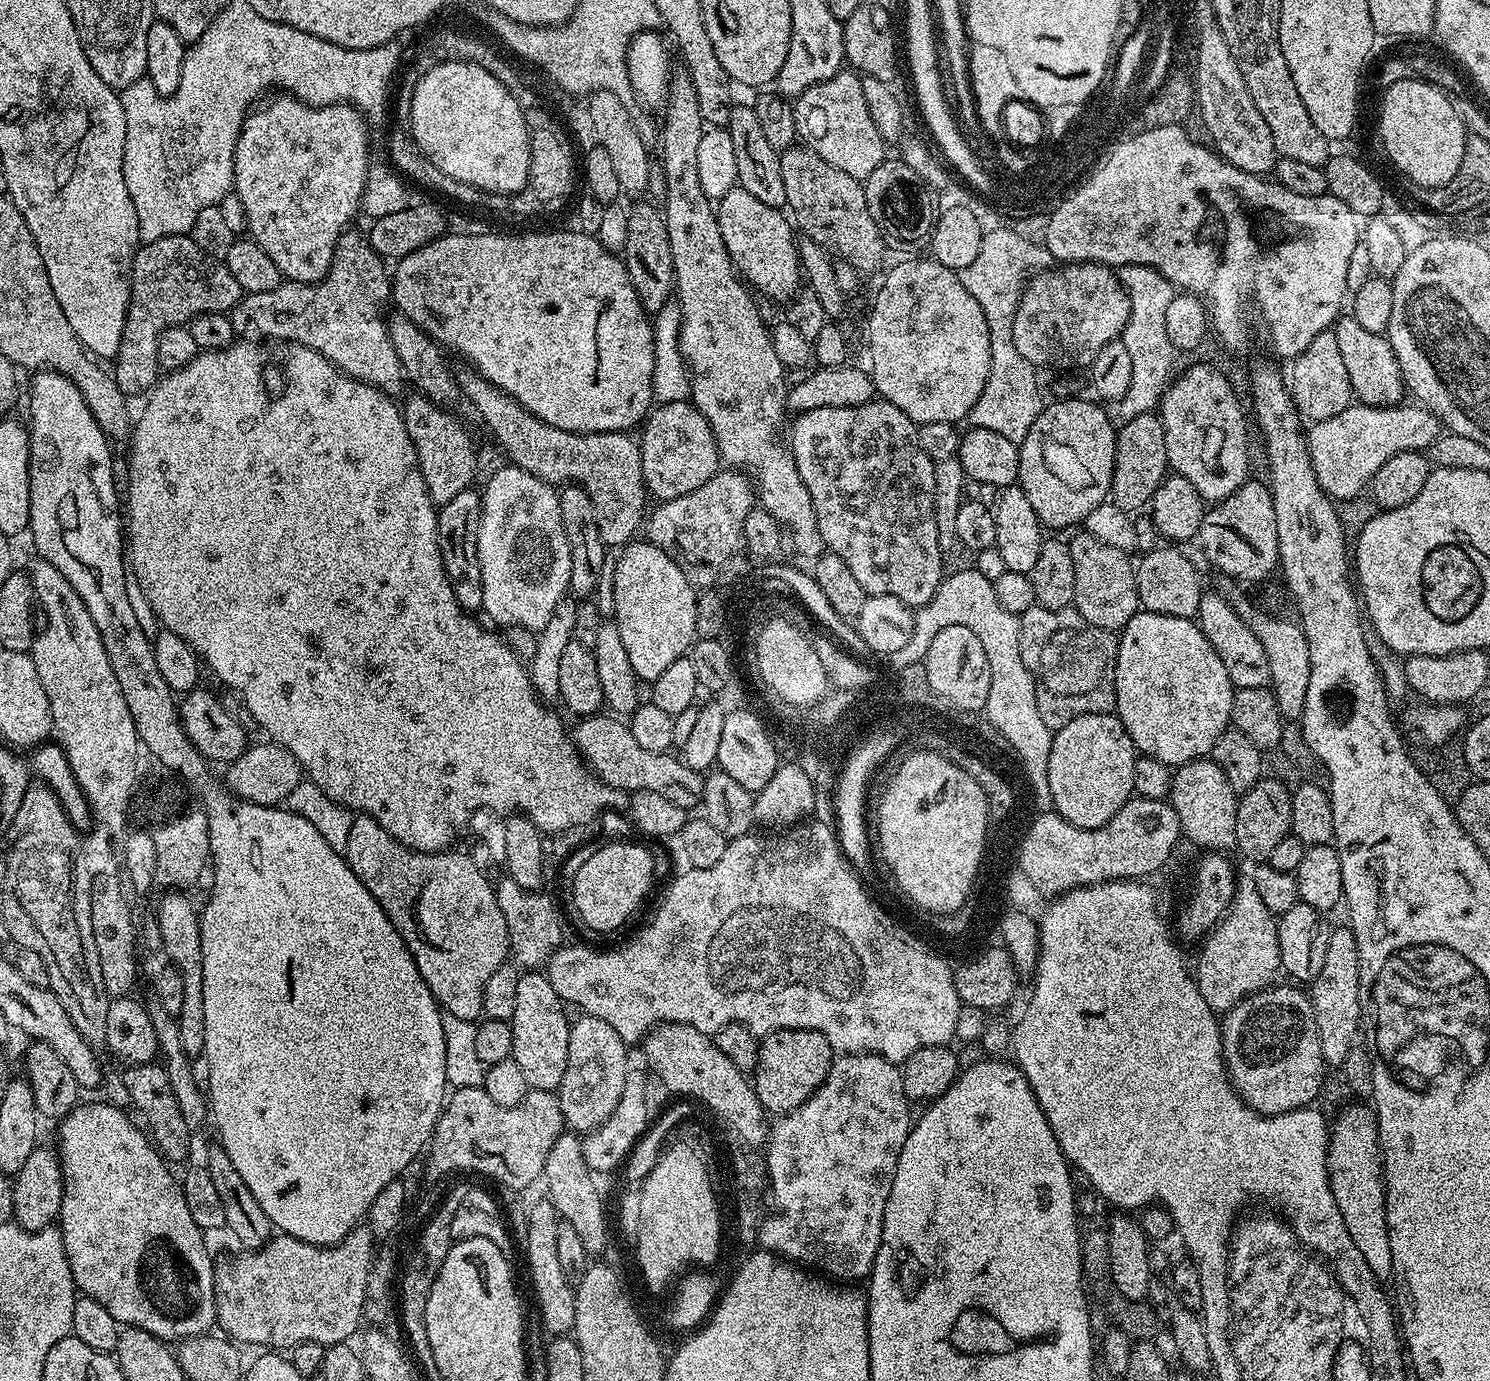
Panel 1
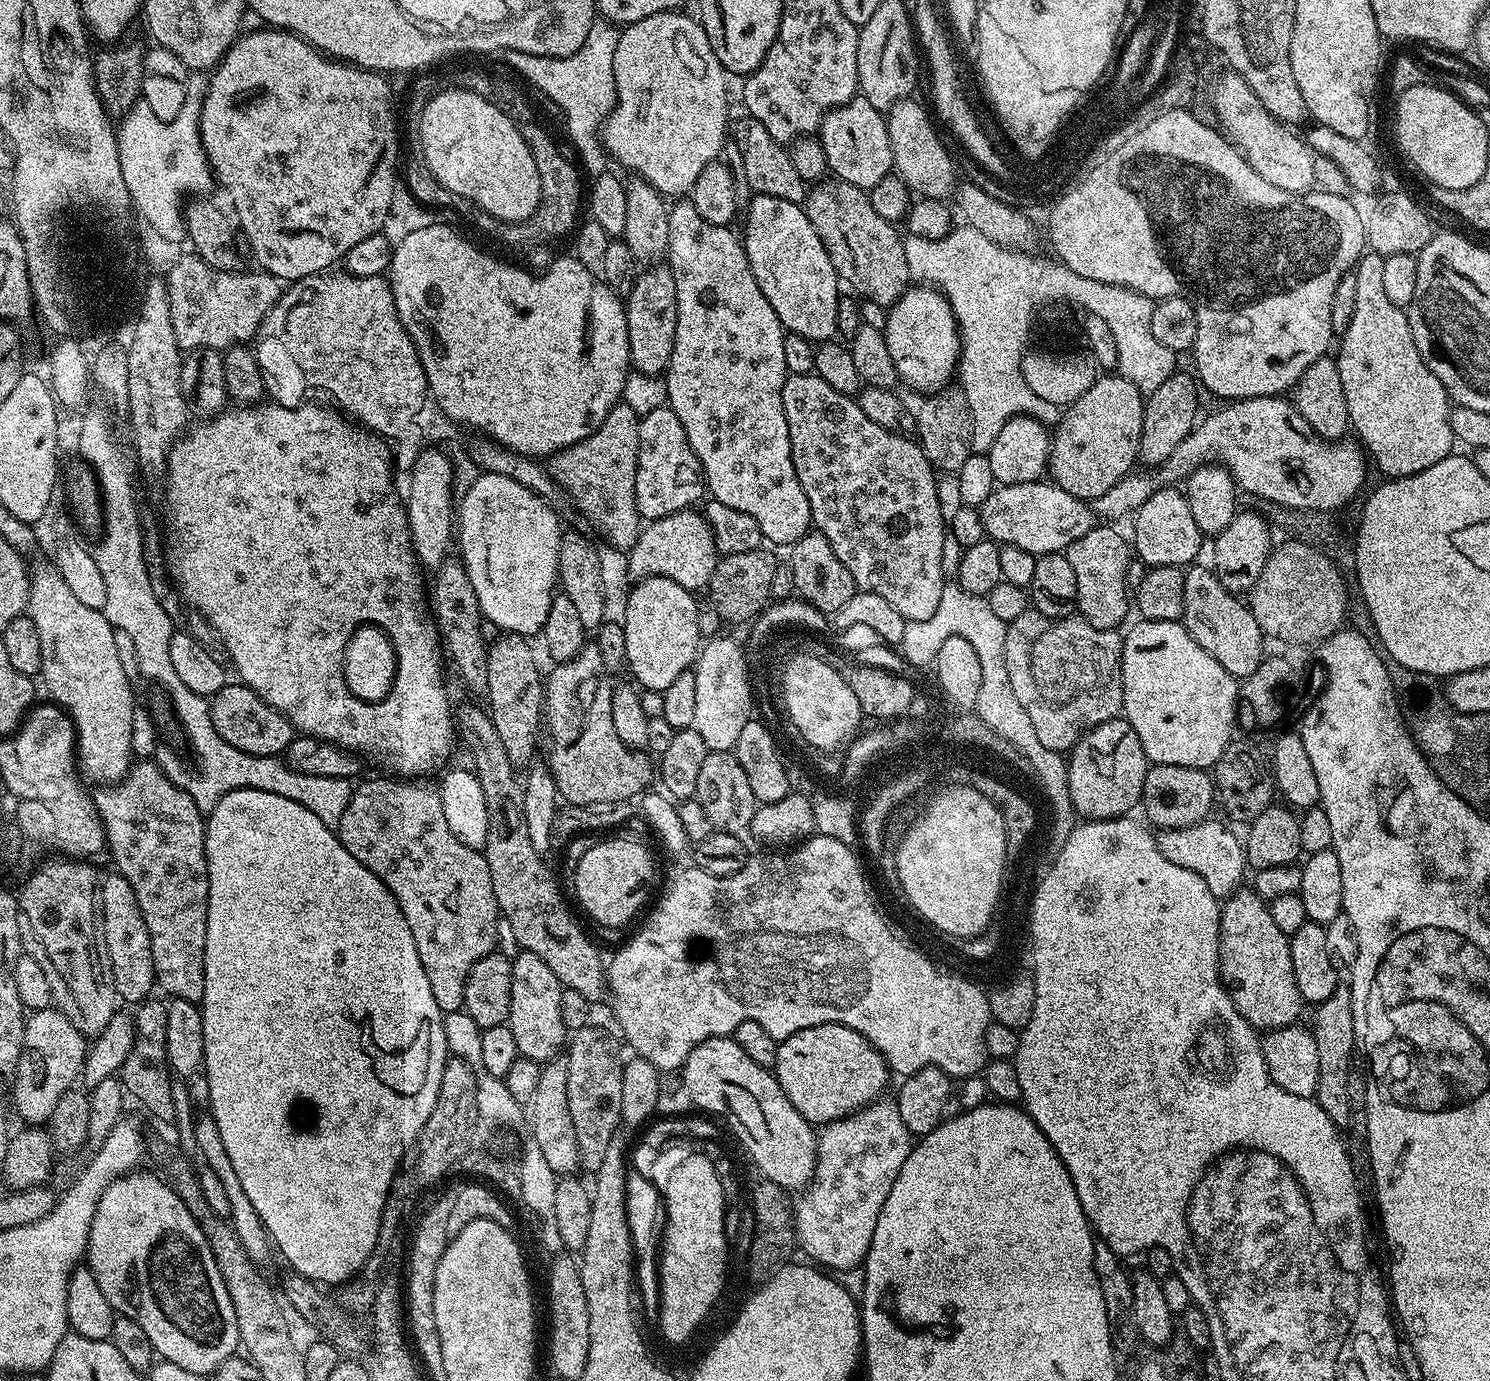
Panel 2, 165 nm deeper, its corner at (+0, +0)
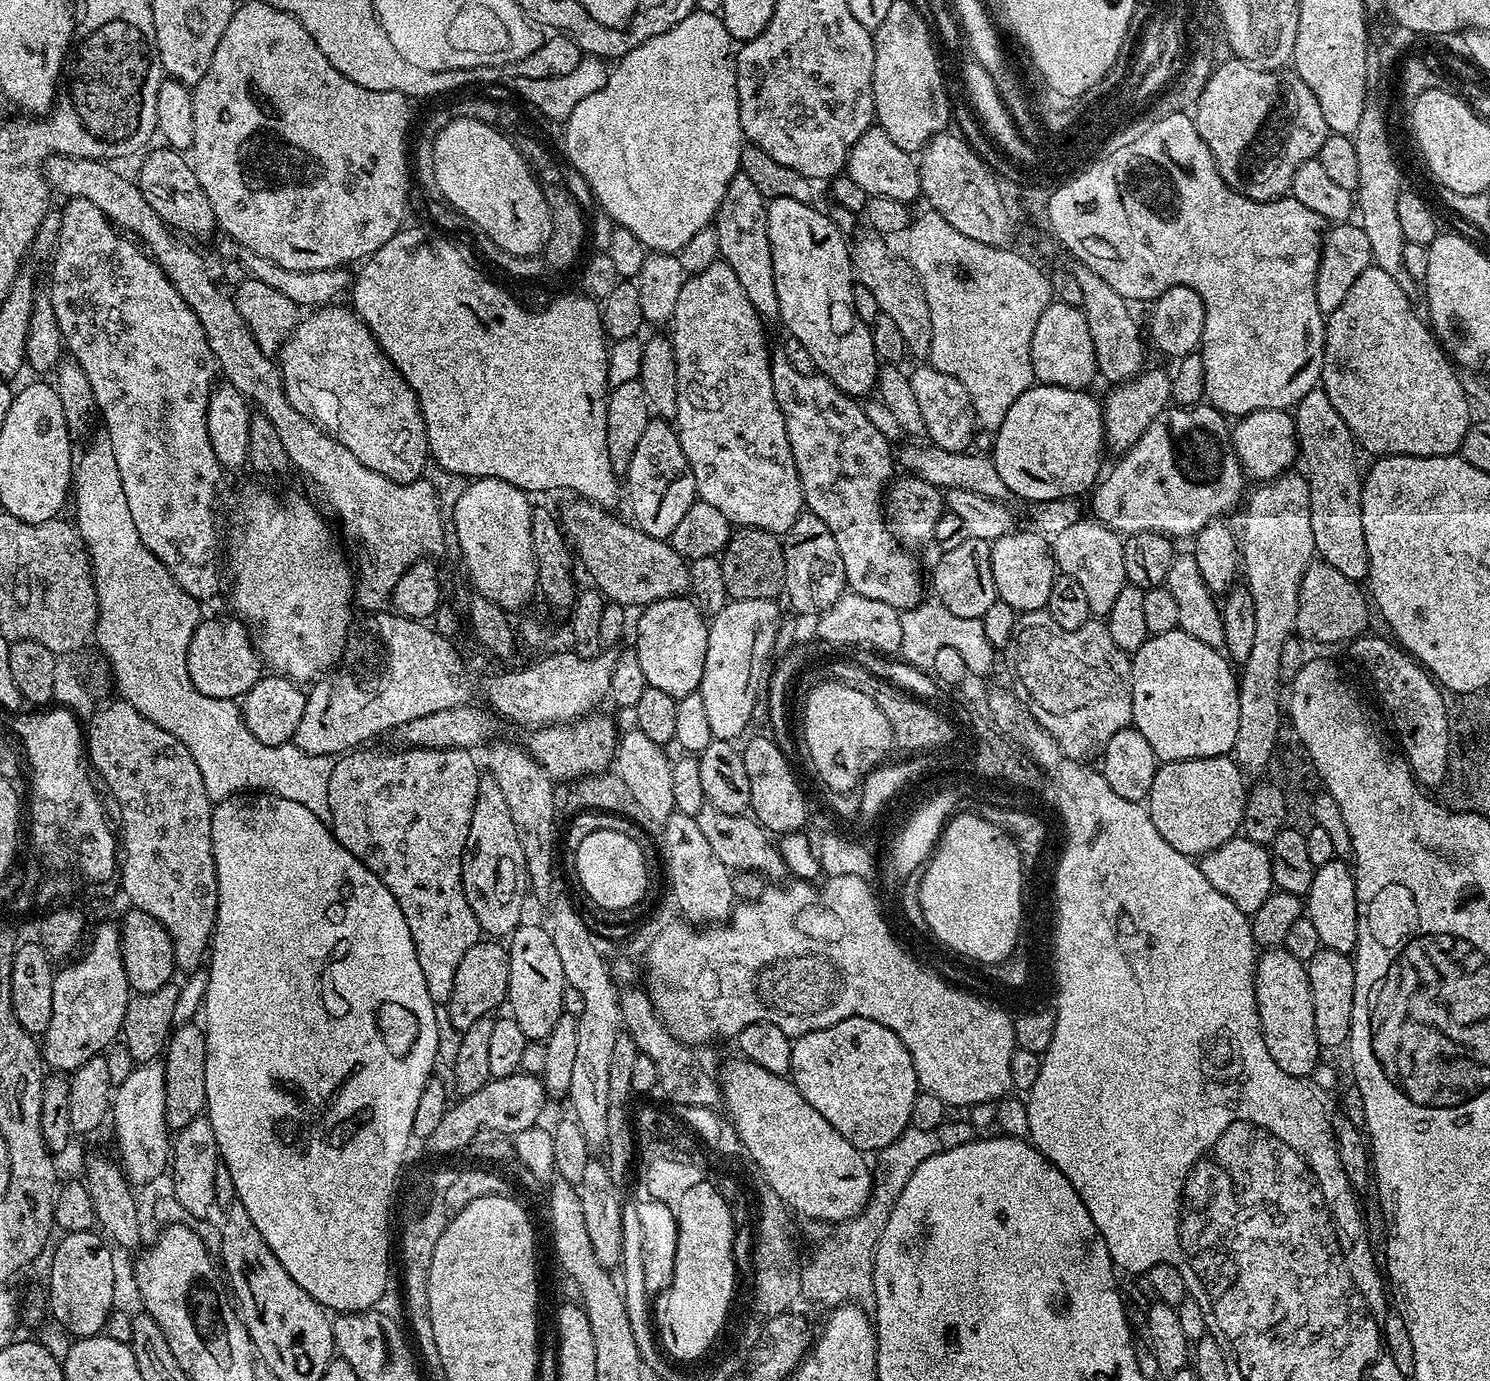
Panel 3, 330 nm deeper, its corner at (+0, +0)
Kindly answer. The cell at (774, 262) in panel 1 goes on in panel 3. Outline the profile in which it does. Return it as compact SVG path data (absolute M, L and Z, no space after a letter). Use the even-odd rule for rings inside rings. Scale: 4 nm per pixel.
M794 198L768 200L768 233L770 258L774 266L774 290L778 290L779 323L784 324L784 332L806 346L807 353L813 358L815 371L832 380L838 390L853 398L867 397L876 387L878 357L874 342L870 342L868 325L854 314L852 253L846 236L831 221L827 211L819 212L816 206L794 202Z

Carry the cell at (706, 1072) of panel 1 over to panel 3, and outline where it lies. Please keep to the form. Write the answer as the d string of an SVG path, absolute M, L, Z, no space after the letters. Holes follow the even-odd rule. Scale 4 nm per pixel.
M736 1058L719 1072L718 1083L736 1135L772 1190L792 1212L837 1224L857 1216L868 1204L873 1175L867 1157L846 1141L787 1077Z

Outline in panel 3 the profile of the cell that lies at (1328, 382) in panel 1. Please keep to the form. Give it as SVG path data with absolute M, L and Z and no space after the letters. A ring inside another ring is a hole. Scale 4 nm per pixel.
M1317 386L1307 392L1294 409L1296 422L1296 439L1298 456L1304 460L1303 475L1310 490L1310 530L1314 530L1314 546L1316 556L1328 563L1346 578L1357 582L1368 575L1368 551L1366 550L1366 534L1362 530L1362 490L1364 481L1362 472L1356 469L1356 452L1358 445L1352 438L1352 432L1346 426L1342 414L1334 410L1334 402L1330 402L1323 387Z

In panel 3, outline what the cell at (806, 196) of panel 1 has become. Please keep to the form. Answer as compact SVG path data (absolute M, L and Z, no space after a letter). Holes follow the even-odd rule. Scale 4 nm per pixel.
M879 234L867 235L857 235L851 241L853 277L862 286L866 286L866 290L870 290L870 294L874 294L880 312L888 315L896 323L898 331L902 333L905 349L911 355L913 352L920 358L927 357L932 337L930 306L926 302L926 290L922 290L920 276L914 271L907 259L900 257L899 260L896 256L888 256L889 241L885 237Z

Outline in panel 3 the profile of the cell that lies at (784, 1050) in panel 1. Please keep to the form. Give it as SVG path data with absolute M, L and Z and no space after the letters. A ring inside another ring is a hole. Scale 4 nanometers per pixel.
M846 1018L829 1028L807 1032L792 1042L790 1081L846 1141L863 1154L890 1146L912 1123L920 1083L910 1050L882 1022Z

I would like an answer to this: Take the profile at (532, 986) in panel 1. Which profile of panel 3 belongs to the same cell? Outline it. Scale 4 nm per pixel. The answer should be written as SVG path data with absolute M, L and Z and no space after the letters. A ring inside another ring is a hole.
M521 923L507 941L510 958L510 978L508 979L507 1007L512 1019L522 1026L522 1034L530 1042L542 1042L554 1030L558 1018L564 1012L562 994L566 983L564 980L561 959L558 958L554 938L543 923Z

